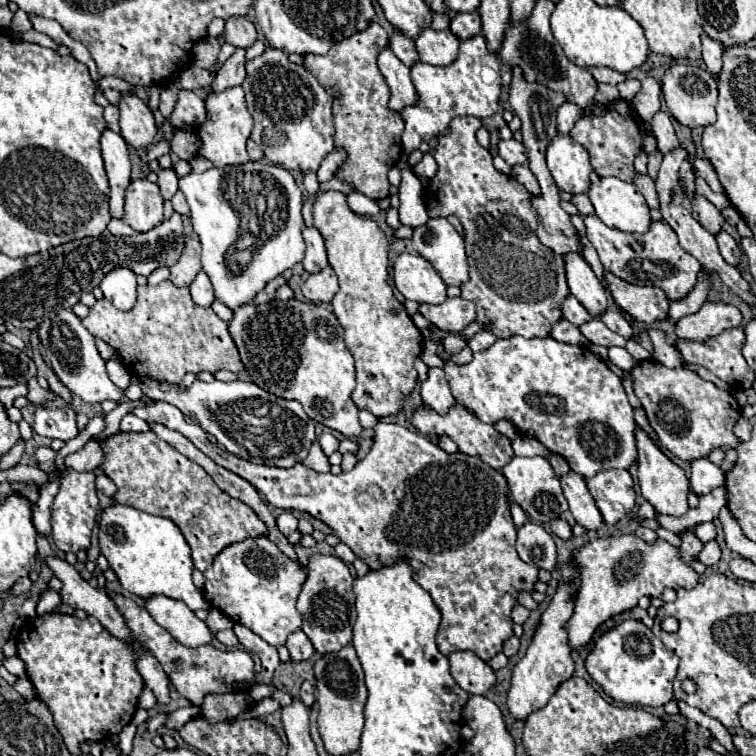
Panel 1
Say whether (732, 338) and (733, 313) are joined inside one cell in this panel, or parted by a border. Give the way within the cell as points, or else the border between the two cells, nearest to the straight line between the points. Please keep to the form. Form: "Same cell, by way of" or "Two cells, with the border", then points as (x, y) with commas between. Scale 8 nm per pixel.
Two cells, with the border (678, 338), (703, 342), (711, 337), (715, 337), (715, 335), (720, 335), (727, 329), (742, 327)

